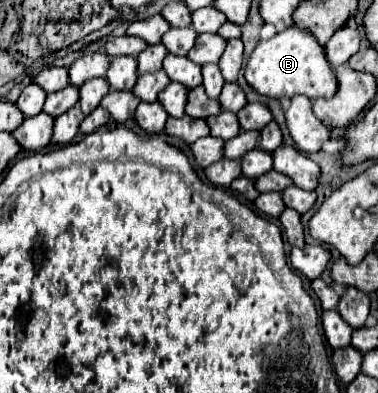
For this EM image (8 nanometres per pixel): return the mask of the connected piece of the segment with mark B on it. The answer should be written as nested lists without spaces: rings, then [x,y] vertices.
[[[297,25],[257,43],[245,67],[245,79],[257,93],[275,99],[293,95],[307,95],[311,99],[333,97],[339,85],[335,79],[335,69],[325,55],[325,47],[311,31],[299,29]]]

